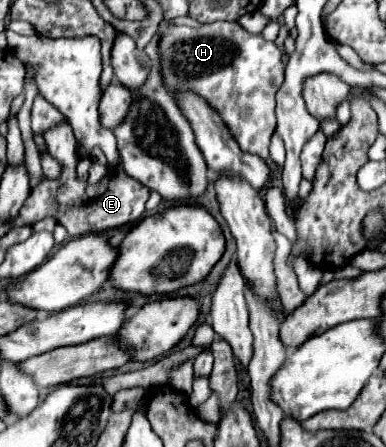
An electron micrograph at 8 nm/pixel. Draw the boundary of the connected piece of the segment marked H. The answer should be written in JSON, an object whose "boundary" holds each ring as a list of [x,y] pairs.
{"boundary":[[[215,21],[199,27],[167,27],[161,33],[161,73],[171,91],[191,89],[207,99],[207,103],[227,123],[231,135],[235,135],[241,149],[261,159],[269,157],[269,141],[275,131],[275,93],[283,83],[285,65],[281,61],[281,49],[275,41],[265,41],[261,35],[245,31],[239,23]]]}

